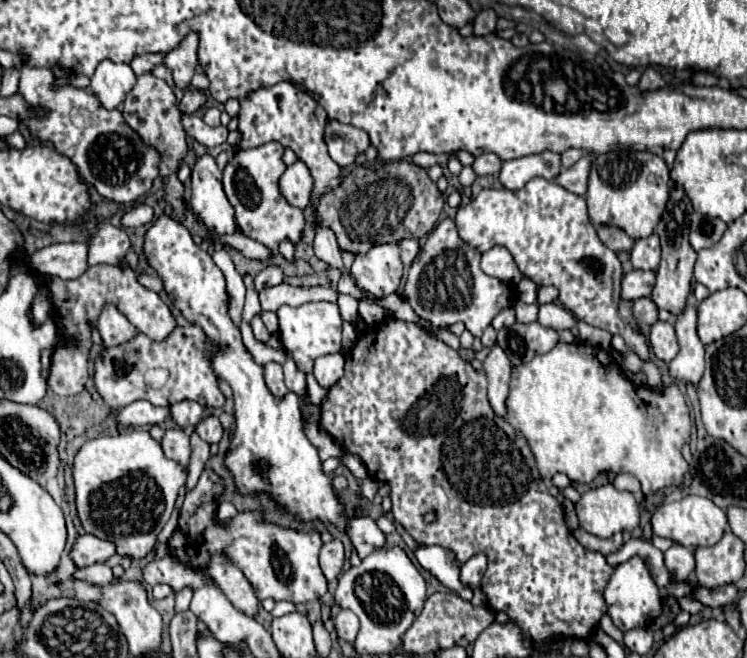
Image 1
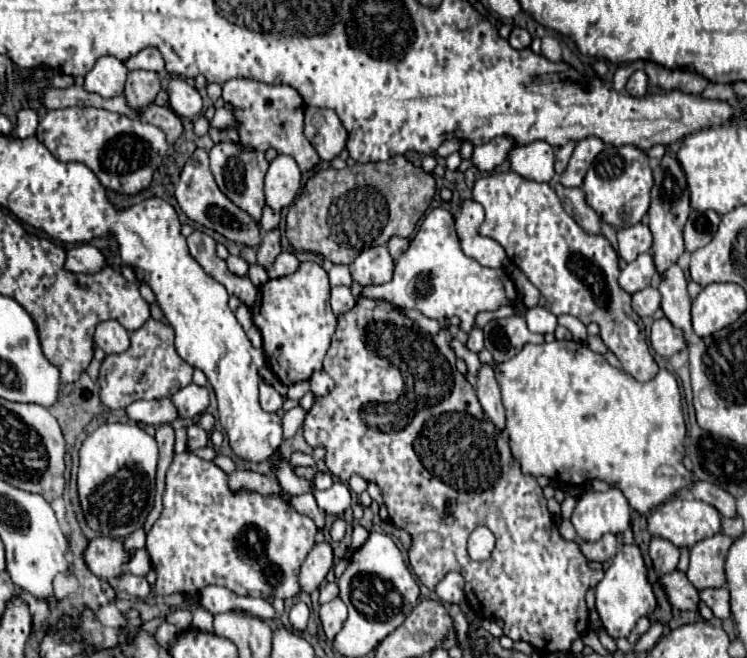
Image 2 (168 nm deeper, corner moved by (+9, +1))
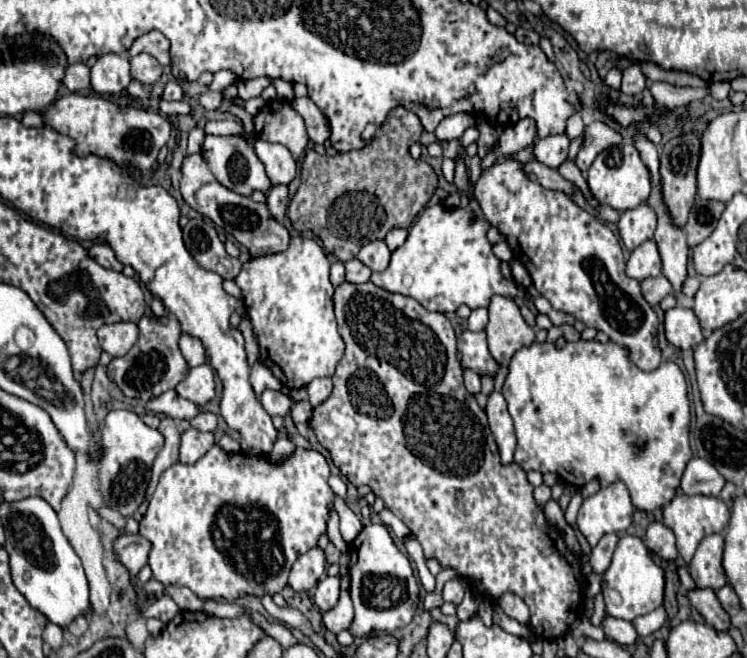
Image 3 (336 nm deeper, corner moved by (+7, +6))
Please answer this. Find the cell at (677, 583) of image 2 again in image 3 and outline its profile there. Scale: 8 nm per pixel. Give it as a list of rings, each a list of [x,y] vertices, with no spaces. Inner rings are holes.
[[[701,588],[691,590],[689,592],[689,600],[699,610],[699,614],[705,618],[707,624],[711,624],[719,632],[727,632],[729,630],[731,618],[723,610],[723,606],[719,604],[719,600],[717,600],[713,590],[709,590],[709,588],[705,588],[705,590],[701,590]]]

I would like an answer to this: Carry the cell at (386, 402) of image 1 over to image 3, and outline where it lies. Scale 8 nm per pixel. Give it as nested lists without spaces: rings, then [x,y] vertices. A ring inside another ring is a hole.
[[[345,280],[343,284],[339,284],[335,288],[333,302],[335,302],[335,316],[337,316],[339,334],[345,340],[347,348],[345,348],[345,356],[337,364],[337,370],[331,378],[333,380],[331,396],[321,406],[317,406],[317,410],[313,410],[313,416],[309,420],[319,444],[329,450],[333,464],[341,470],[341,474],[353,486],[361,486],[361,484],[371,486],[373,494],[383,498],[385,508],[391,510],[399,520],[403,520],[413,530],[415,538],[423,546],[425,558],[435,556],[441,562],[441,566],[455,568],[457,574],[463,576],[481,594],[489,594],[493,598],[499,598],[505,592],[515,592],[517,596],[521,596],[525,600],[525,604],[531,610],[529,624],[531,624],[531,632],[537,638],[551,640],[551,638],[563,636],[563,632],[569,630],[569,624],[575,622],[577,618],[581,618],[581,614],[583,614],[583,594],[581,594],[583,576],[581,576],[579,558],[565,546],[559,530],[553,528],[551,524],[547,524],[543,510],[533,500],[533,486],[529,484],[525,470],[519,468],[519,464],[515,464],[515,462],[507,464],[507,466],[499,464],[497,444],[495,444],[493,434],[489,430],[485,410],[479,408],[479,404],[475,402],[475,396],[469,394],[463,386],[463,370],[461,370],[461,364],[457,358],[457,338],[455,338],[451,322],[445,318],[445,314],[427,312],[417,300],[403,296],[403,294],[387,292],[379,286],[375,286],[373,282],[351,284]]]

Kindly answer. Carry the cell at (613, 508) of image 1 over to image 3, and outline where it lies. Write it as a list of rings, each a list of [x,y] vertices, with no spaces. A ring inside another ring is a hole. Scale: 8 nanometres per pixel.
[[[613,482],[583,500],[577,514],[577,526],[593,548],[605,534],[623,534],[633,522],[633,512],[635,508],[627,486],[623,482]]]

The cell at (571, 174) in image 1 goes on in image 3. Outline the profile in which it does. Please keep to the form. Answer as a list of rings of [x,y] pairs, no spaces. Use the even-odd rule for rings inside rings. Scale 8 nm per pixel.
[[[593,122],[585,128],[585,138],[583,138],[583,146],[575,158],[575,164],[581,168],[581,172],[585,174],[589,170],[589,166],[593,164],[593,160],[597,158],[599,152],[603,152],[609,146],[615,146],[623,140],[623,136],[607,126],[605,122]]]

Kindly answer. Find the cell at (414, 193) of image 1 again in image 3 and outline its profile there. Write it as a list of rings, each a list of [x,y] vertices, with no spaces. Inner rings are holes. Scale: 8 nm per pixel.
[[[397,106],[387,114],[387,120],[377,128],[373,140],[361,150],[339,152],[335,156],[321,156],[315,150],[307,150],[301,166],[301,186],[289,204],[289,218],[295,230],[313,232],[327,252],[337,260],[347,262],[357,256],[359,248],[371,240],[381,240],[391,228],[409,228],[415,216],[425,208],[437,188],[437,176],[423,160],[409,156],[409,146],[419,140],[423,126],[411,110]]]

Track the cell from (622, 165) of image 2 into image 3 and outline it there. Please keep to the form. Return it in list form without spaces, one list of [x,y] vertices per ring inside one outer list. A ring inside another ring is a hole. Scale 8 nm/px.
[[[621,142],[617,146],[603,150],[591,164],[591,168],[587,172],[587,182],[589,182],[593,196],[601,204],[607,204],[619,212],[637,208],[641,202],[645,202],[649,198],[649,192],[651,192],[651,180],[649,180],[647,166],[641,162],[639,152],[631,142]]]

